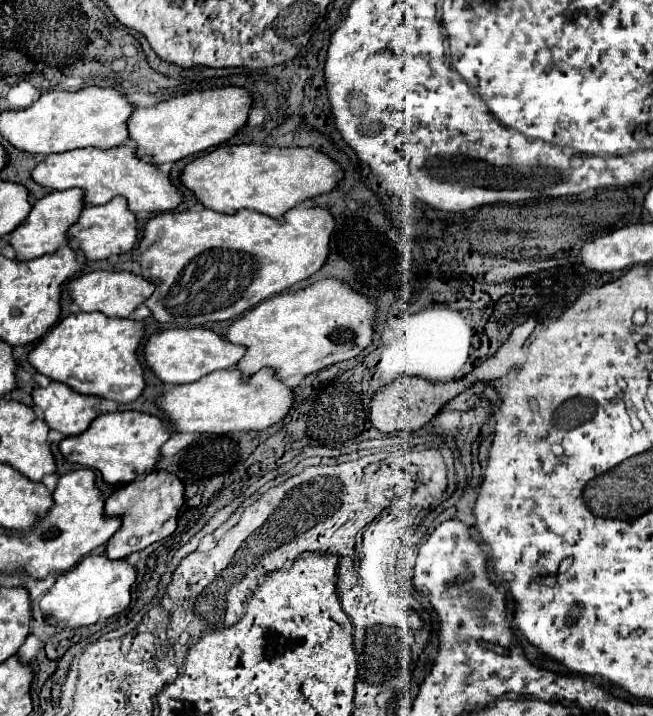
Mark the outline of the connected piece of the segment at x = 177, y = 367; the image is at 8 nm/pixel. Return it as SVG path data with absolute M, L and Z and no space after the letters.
M172 328L172 330L164 330L160 334L150 336L140 354L144 356L146 366L156 374L156 378L160 378L166 384L188 384L188 382L196 382L202 376L214 372L214 370L224 370L224 368L232 368L242 356L244 356L244 348L230 344L226 340L220 340L222 336L218 336L212 330L206 328Z

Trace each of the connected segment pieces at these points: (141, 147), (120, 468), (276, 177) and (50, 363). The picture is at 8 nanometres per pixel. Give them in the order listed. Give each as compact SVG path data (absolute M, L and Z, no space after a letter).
M228 86L228 88L192 92L192 94L184 94L184 96L174 96L152 108L136 108L128 120L128 134L130 134L130 140L136 144L136 158L140 158L140 160L150 158L152 164L178 162L180 158L200 154L212 146L220 146L222 142L230 140L246 124L250 108L252 108L252 96L244 88Z
M126 410L100 414L84 434L64 438L58 448L66 462L98 470L106 484L128 484L156 466L160 460L160 446L168 440L168 436L170 432L160 418Z
M258 144L220 146L194 158L180 172L180 182L204 208L222 214L248 208L278 220L298 202L334 190L340 178L340 166L316 148L268 148Z
M78 312L60 320L28 354L28 362L50 380L70 386L78 394L98 396L128 404L144 390L138 348L142 344L142 322L130 318L110 318L102 312Z

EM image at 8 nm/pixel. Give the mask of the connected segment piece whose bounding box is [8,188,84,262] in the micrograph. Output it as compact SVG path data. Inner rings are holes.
M70 188L64 191L51 191L44 198L36 200L28 218L10 234L8 244L14 248L16 252L16 260L24 262L30 258L38 258L42 254L52 254L56 252L58 246L68 242L68 226L72 222L76 222L76 216L80 216L80 212L84 208L84 204L80 204L80 196L84 196L84 192L80 188Z

